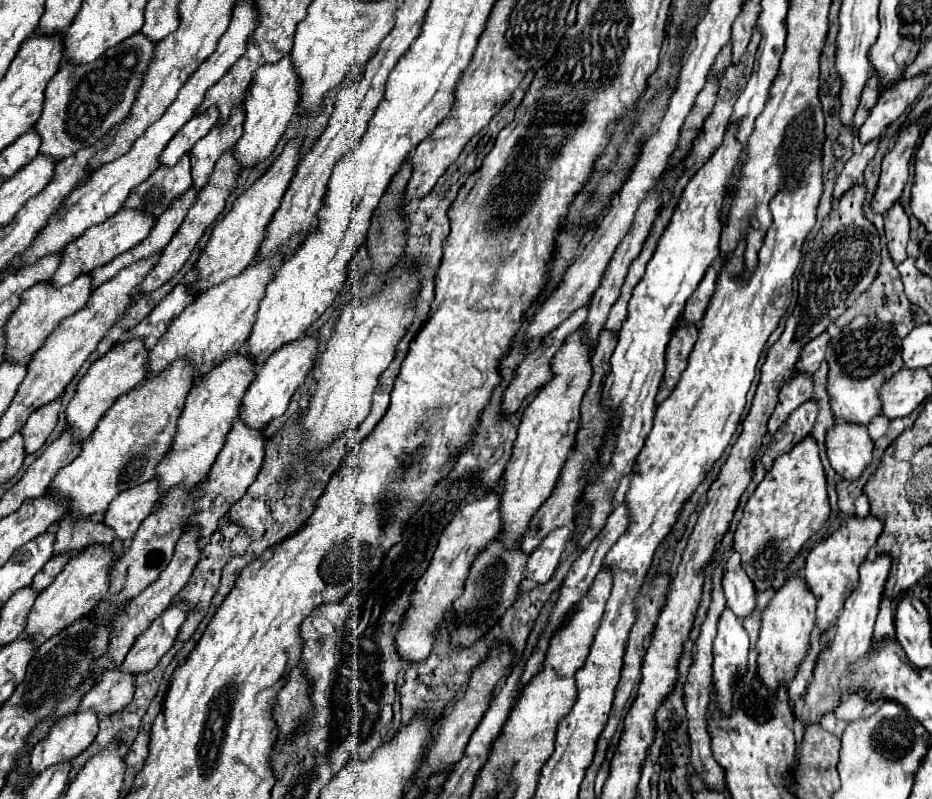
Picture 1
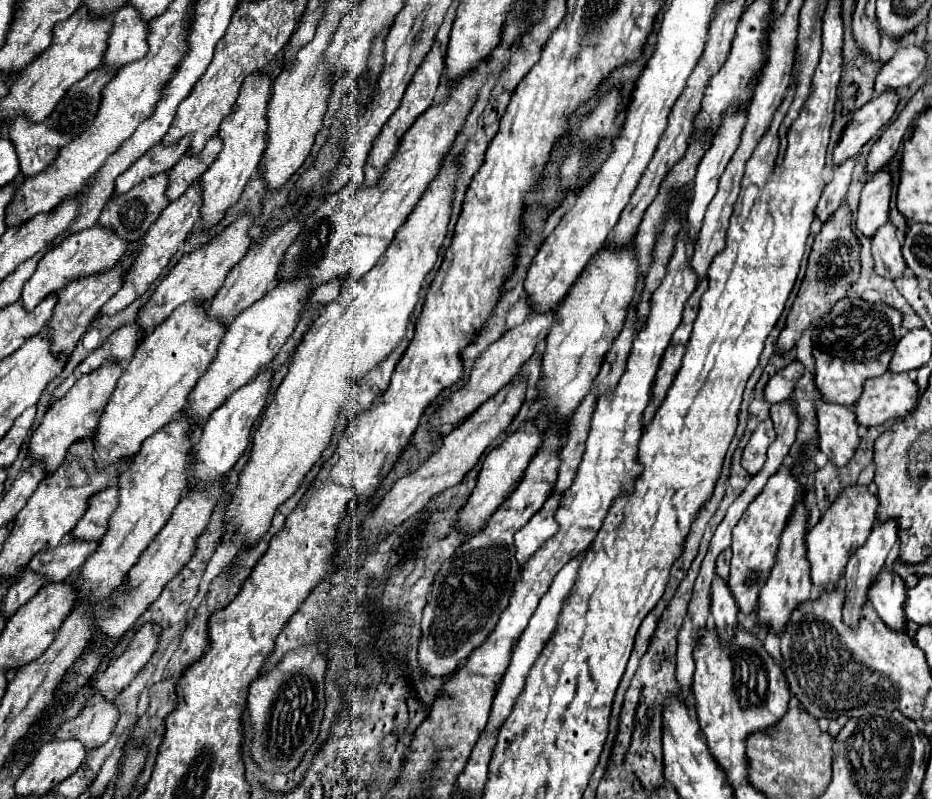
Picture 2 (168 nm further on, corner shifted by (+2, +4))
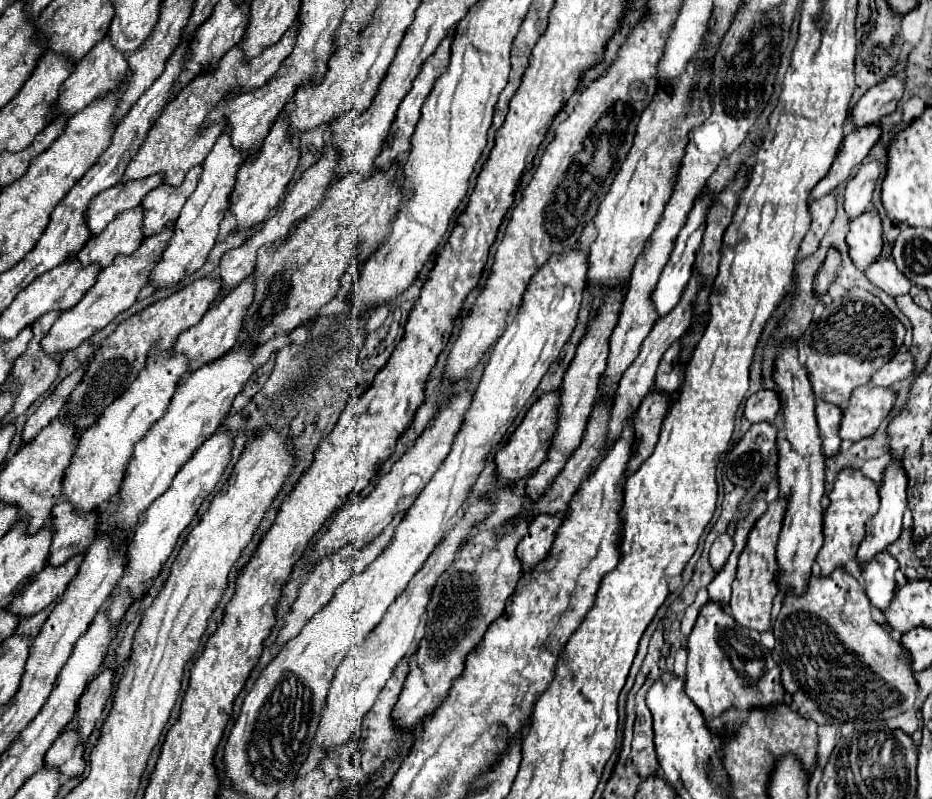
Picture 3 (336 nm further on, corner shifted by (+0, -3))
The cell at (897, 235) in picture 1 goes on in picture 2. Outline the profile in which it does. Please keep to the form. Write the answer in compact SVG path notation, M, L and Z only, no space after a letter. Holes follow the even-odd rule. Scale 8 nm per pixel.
M885 223L871 239L871 255L877 275L885 279L897 279L905 275L901 243L897 241L895 227L891 223Z

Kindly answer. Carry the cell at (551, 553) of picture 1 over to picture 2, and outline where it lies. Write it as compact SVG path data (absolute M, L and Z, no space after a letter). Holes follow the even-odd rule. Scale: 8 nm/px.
M553 493L549 495L549 499L545 501L543 509L539 513L533 515L533 519L521 527L515 533L515 559L519 565L523 565L525 561L529 561L529 557L547 541L557 533L557 521L553 517L557 505L559 505L561 497L553 497Z

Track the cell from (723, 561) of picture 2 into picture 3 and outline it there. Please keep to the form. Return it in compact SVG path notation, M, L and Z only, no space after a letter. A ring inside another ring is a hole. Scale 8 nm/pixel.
M727 532L721 534L721 536L717 536L717 540L711 546L711 556L709 556L709 562L711 562L713 570L723 568L723 564L729 560L731 552L733 552L733 540L731 540L731 536L727 536Z

